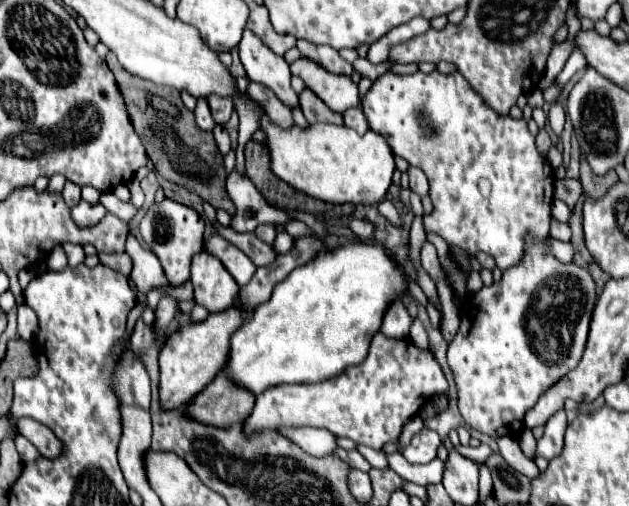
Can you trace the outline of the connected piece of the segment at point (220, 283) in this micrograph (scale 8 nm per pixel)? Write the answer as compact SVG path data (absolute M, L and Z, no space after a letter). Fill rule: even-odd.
M207 251L195 255L191 265L191 281L195 287L195 301L205 305L211 313L231 307L239 293L239 285L231 279L231 275L227 275L223 263L219 263L215 255L207 255Z

